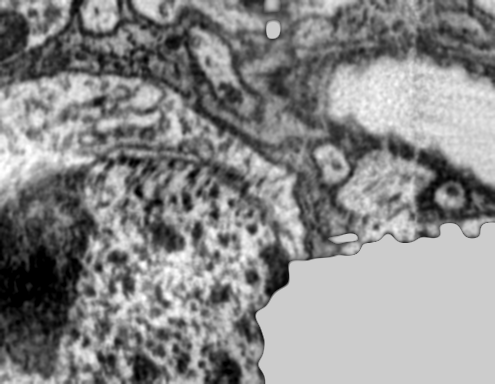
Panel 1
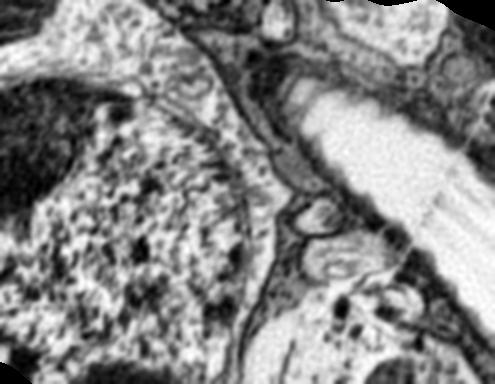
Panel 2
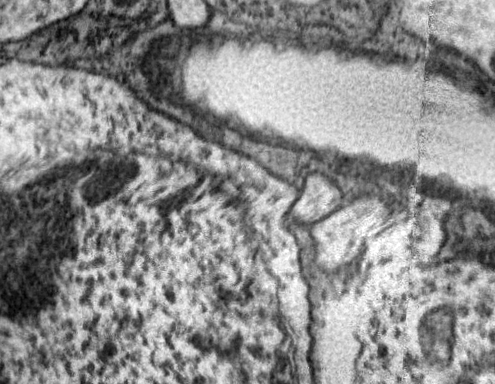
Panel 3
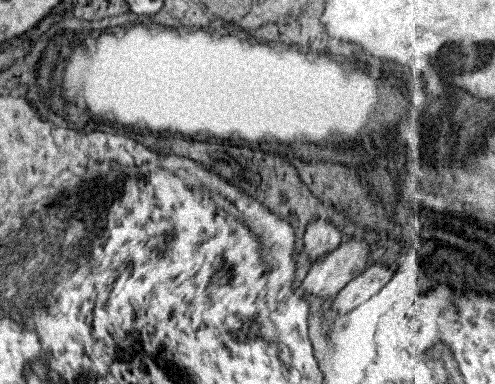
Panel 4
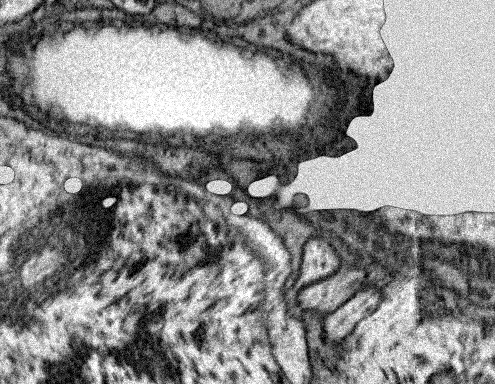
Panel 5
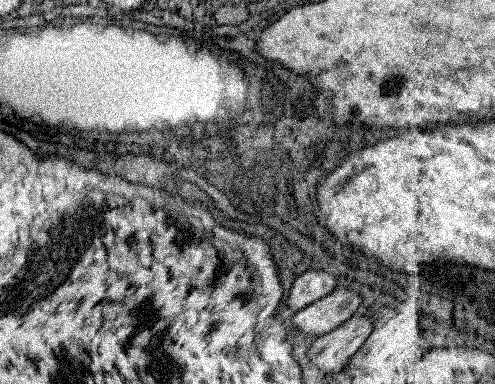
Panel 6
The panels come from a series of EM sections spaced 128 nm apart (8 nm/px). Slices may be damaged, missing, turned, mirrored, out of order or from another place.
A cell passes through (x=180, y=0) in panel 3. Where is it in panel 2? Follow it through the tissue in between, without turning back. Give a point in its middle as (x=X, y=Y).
(x=278, y=20)

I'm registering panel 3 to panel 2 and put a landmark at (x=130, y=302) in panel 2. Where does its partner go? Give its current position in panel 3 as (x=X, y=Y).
(x=187, y=341)

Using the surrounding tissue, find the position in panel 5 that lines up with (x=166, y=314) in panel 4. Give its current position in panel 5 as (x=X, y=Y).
(x=166, y=314)

